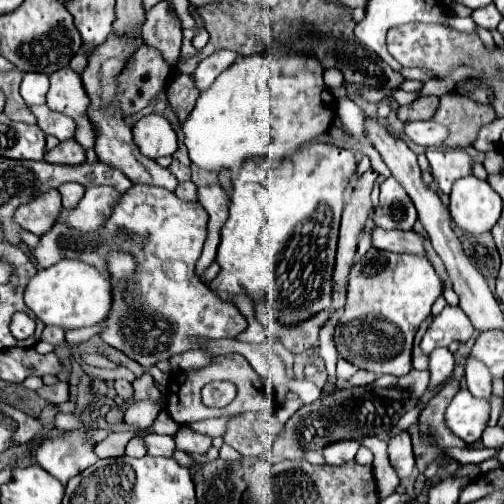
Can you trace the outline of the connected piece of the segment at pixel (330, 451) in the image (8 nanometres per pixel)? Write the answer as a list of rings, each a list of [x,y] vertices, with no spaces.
[[[340,441],[340,443],[328,445],[324,449],[324,457],[330,465],[342,465],[342,463],[348,463],[354,459],[358,447],[360,447],[358,441]]]

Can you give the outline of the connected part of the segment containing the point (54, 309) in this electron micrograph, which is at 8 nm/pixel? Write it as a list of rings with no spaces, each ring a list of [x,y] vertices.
[[[62,259],[60,263],[38,271],[30,279],[24,301],[46,325],[80,329],[96,325],[108,317],[108,311],[112,307],[112,287],[108,283],[108,277],[102,271],[96,271],[96,267],[78,259]]]

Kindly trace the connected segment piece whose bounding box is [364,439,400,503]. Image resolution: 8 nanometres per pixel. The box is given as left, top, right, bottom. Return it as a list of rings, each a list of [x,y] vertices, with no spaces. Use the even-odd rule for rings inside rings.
[[[364,439],[364,445],[374,453],[374,479],[376,479],[376,491],[378,491],[378,503],[382,503],[388,495],[396,493],[396,489],[400,487],[400,479],[396,477],[396,471],[388,461],[386,441]]]

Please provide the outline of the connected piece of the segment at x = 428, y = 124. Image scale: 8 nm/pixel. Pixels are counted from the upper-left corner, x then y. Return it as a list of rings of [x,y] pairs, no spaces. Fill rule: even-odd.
[[[408,121],[404,123],[404,133],[422,147],[438,147],[446,137],[446,127],[432,121]]]

